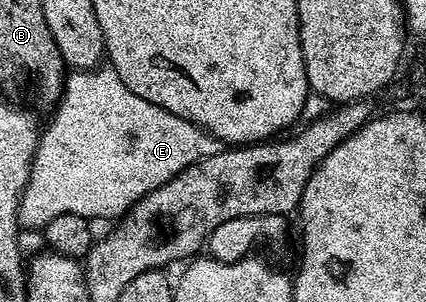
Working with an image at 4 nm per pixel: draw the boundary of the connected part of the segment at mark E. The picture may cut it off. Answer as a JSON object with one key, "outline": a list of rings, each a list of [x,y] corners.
{"outline":[[[101,66],[91,70],[69,71],[64,78],[63,95],[66,97],[66,100],[68,96],[68,112],[58,113],[49,122],[48,129],[43,129],[40,143],[37,144],[36,153],[32,159],[30,178],[20,194],[20,205],[18,206],[16,219],[21,229],[36,228],[36,230],[43,230],[50,223],[51,219],[58,218],[58,214],[78,214],[82,218],[89,220],[89,222],[96,222],[99,216],[123,217],[124,213],[136,201],[141,200],[146,194],[150,194],[150,190],[158,190],[158,186],[170,182],[170,178],[174,178],[182,170],[186,170],[190,166],[194,166],[198,162],[218,154],[222,150],[221,141],[214,139],[205,128],[191,124],[186,118],[178,118],[178,114],[170,114],[170,110],[166,110],[154,102],[146,102],[146,98],[138,98],[138,94],[134,94],[134,90],[130,90],[130,86],[126,86],[126,82],[122,82],[122,78],[118,78],[118,74],[110,66]]]}

